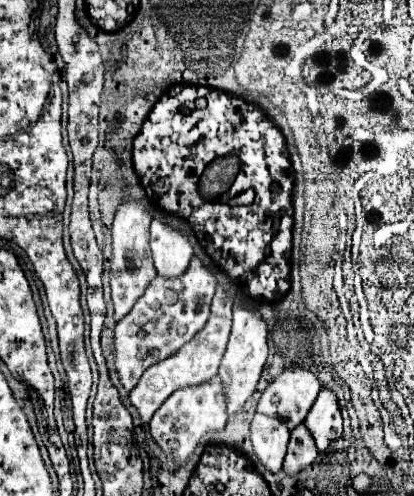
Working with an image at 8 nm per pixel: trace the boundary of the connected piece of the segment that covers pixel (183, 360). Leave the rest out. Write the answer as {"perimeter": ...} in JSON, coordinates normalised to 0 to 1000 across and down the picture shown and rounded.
{"perimeter":[[[527,579],[522,595],[517,595],[517,607],[512,607],[507,647],[498,651],[488,671],[478,671],[478,679],[469,679],[469,688],[449,692],[420,720],[406,720],[401,728],[386,728],[382,736],[367,736],[362,744],[353,744],[353,752],[338,760],[324,792],[314,792],[314,813],[329,821],[348,857],[362,853],[377,825],[425,784],[488,776],[488,772],[507,768],[512,760],[522,760],[531,728],[536,728],[546,696],[551,696],[551,679],[556,679],[556,639],[560,639],[560,599],[551,591],[541,591],[536,579]]]}

